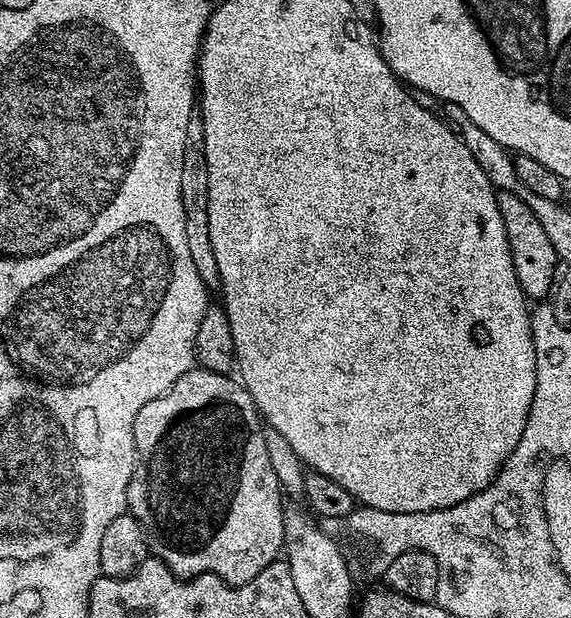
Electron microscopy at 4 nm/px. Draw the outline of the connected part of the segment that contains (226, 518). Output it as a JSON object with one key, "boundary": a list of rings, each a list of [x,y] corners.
{"boundary":[[[191,367],[185,370],[185,373],[168,386],[165,393],[159,393],[156,399],[152,399],[152,403],[144,403],[144,407],[140,407],[140,415],[136,415],[134,424],[134,451],[136,460],[132,479],[128,483],[126,508],[130,516],[140,523],[142,533],[146,537],[147,550],[153,556],[159,557],[171,569],[175,577],[189,579],[211,573],[230,585],[243,585],[256,579],[256,575],[260,575],[264,567],[279,560],[285,539],[284,519],[282,518],[284,494],[282,488],[278,486],[276,471],[272,471],[272,462],[268,459],[268,447],[264,439],[264,421],[246,388],[233,376],[213,373],[201,367]]]}

